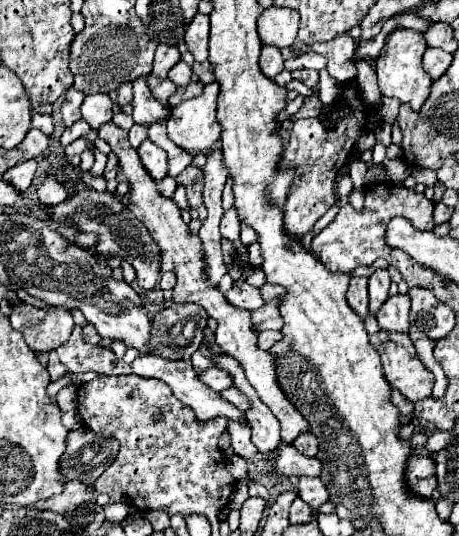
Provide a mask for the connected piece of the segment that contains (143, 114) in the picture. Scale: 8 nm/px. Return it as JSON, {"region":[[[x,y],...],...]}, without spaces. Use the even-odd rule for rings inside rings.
{"region":[[[141,75],[139,79],[135,79],[133,83],[133,119],[135,123],[141,123],[141,125],[151,125],[155,123],[157,119],[165,117],[167,115],[167,109],[165,105],[161,105],[149,91],[147,87],[147,75]]]}

